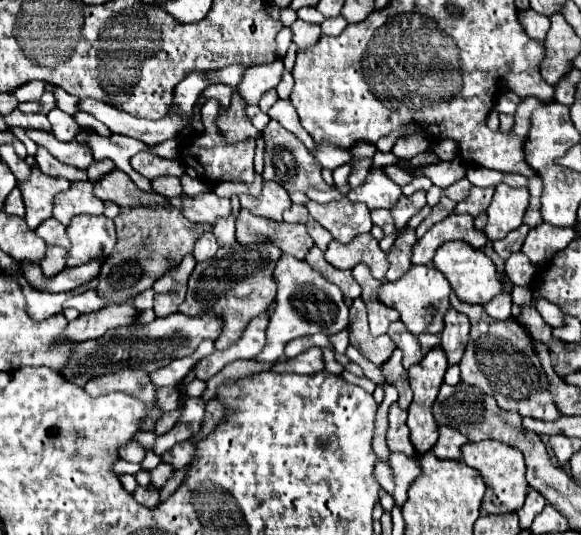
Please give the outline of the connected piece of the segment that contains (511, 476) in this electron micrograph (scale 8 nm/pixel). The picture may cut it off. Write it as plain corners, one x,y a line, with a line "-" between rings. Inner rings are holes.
498,441
468,443
466,447
462,447
462,459
472,469
480,471
480,475
488,487
490,495
486,495
482,501
482,509
486,513
510,513
510,511
518,511
524,505
526,489
528,489
528,483
524,479
526,467
524,467
524,457
514,447
508,447

